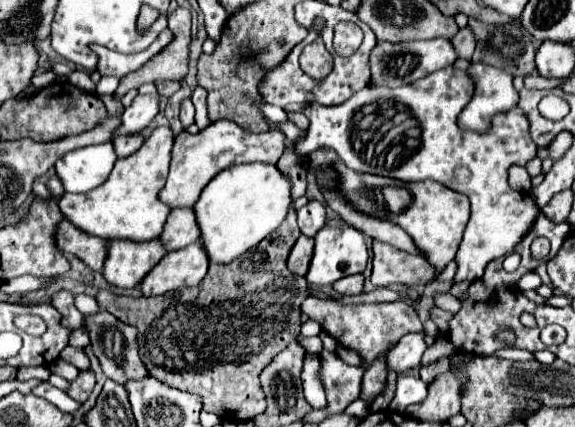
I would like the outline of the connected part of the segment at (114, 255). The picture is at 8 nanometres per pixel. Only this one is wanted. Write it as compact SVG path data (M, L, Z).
M158 238L150 242L110 242L102 274L114 286L134 288L160 262L164 254L166 250Z

